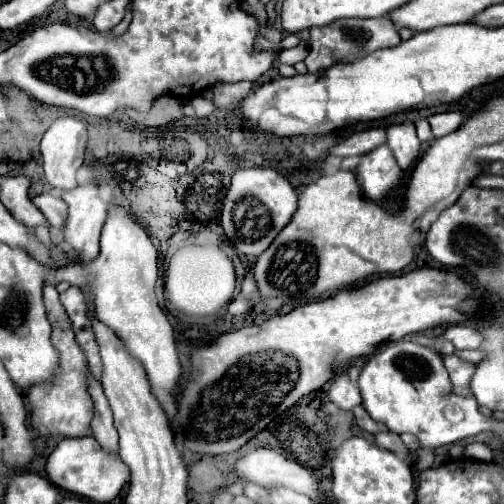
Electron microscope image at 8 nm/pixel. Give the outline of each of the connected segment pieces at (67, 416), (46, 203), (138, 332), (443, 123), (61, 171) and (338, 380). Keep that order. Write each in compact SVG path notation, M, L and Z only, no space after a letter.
M56 326L52 328L52 344L56 346L60 354L60 362L58 362L58 370L54 378L32 386L26 394L28 404L32 408L32 426L38 428L38 424L42 424L48 430L54 430L62 436L74 436L74 438L86 436L90 434L90 420L94 414L94 404L86 390L86 368L88 366L86 366L84 352L76 344L72 330L60 330Z
M40 194L36 198L32 198L32 202L40 208L40 212L48 218L52 228L62 228L64 218L66 218L66 204L52 194Z
M110 202L108 218L100 236L100 256L90 266L66 266L54 272L52 286L62 280L72 286L88 286L96 296L96 316L100 322L110 326L124 342L130 356L142 362L152 390L156 396L174 396L182 366L176 352L174 330L158 306L156 300L156 278L158 278L158 250L148 238L148 232L138 224L120 204Z
M442 112L430 116L428 122L430 122L430 128L432 128L434 136L440 138L440 136L446 136L446 134L454 132L464 122L464 117L460 112Z
M58 118L46 130L40 150L44 174L56 192L76 188L76 170L82 166L86 148L86 126L76 118Z
M338 372L332 378L334 382L328 388L328 398L342 410L352 410L354 406L358 406L360 400L360 392L358 386L354 382L350 382L346 372Z

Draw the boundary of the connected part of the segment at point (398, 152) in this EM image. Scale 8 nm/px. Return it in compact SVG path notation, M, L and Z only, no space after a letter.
M412 122L394 124L386 130L388 148L392 150L396 162L404 172L410 172L420 158L420 140L416 136L416 128Z

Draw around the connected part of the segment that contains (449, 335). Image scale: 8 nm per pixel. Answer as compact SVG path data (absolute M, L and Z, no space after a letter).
M460 324L458 326L448 326L446 332L444 332L444 338L450 340L456 346L456 350L478 350L484 342L482 334L470 324L466 324L466 326L460 326Z

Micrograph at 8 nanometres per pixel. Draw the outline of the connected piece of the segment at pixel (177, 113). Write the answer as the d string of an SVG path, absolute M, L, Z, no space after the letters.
M162 96L154 102L152 110L148 114L140 114L140 112L134 112L134 110L128 110L128 116L142 124L142 126L164 126L168 122L174 122L174 120L182 120L184 114L182 114L182 106L184 102L174 98L174 96Z

